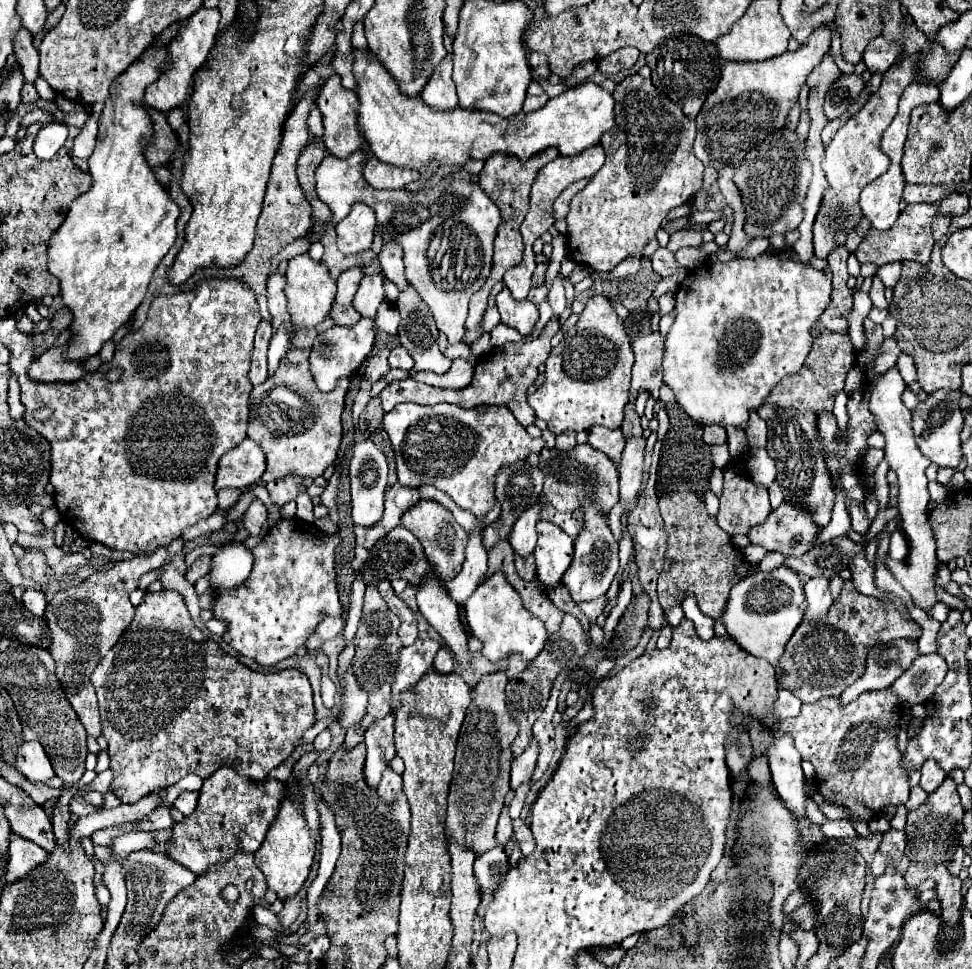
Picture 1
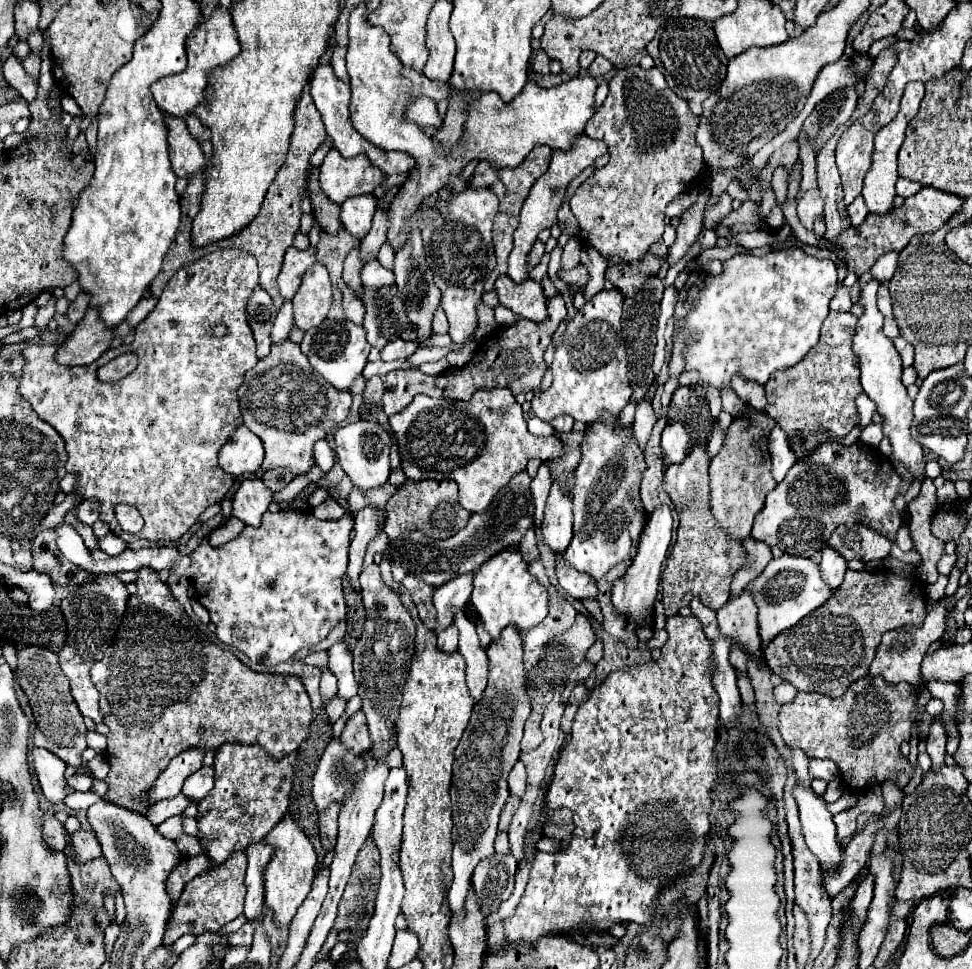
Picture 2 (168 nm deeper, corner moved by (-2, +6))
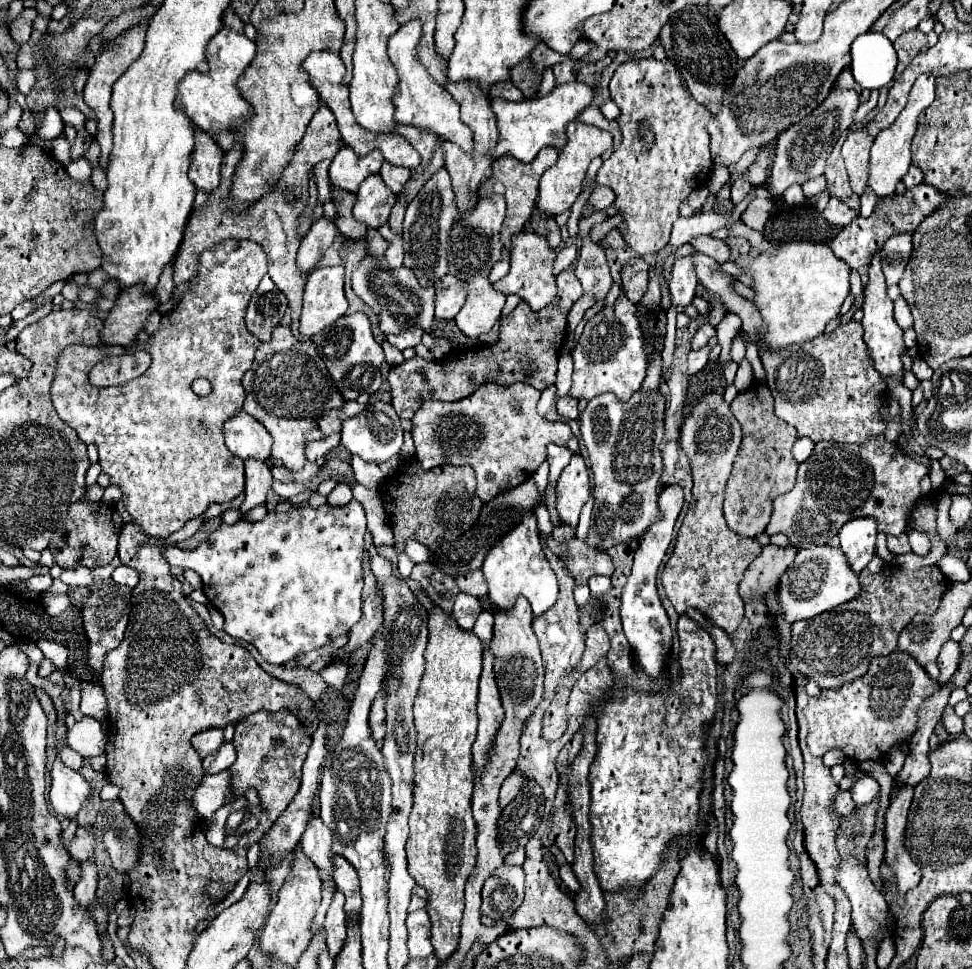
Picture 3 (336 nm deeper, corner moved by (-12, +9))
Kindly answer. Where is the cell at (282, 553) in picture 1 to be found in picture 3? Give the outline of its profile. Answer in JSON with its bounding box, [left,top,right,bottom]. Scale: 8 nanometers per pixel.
[164,499,364,665]

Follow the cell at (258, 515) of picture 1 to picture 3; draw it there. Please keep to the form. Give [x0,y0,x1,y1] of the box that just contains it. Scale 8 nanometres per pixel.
[240,459,272,515]

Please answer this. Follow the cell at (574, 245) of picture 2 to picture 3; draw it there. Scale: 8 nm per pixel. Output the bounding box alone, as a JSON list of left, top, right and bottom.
[591,213,624,241]

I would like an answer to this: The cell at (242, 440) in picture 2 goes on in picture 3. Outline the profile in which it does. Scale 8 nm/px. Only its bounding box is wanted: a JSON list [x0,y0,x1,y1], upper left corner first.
[224,411,272,461]

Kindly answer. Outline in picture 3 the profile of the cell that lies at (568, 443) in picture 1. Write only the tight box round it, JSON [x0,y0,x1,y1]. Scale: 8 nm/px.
[556,395,578,419]

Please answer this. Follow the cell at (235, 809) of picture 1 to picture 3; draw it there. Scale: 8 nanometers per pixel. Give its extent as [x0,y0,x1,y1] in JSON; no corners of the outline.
[230,709,310,843]

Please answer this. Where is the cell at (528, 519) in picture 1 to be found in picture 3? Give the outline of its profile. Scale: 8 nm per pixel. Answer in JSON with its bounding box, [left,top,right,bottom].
[548,445,572,483]

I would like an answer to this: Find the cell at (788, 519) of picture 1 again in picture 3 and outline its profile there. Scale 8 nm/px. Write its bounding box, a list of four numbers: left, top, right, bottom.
[766,435,928,549]

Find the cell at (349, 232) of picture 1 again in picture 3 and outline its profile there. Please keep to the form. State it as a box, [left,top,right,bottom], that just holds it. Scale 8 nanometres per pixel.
[354,173,396,229]

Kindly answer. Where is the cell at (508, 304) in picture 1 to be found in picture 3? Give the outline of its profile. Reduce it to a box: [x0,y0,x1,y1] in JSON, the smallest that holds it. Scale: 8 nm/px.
[494,231,556,311]

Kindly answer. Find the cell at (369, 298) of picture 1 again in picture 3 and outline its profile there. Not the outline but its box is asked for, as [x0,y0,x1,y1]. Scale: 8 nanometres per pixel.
[380,223,404,269]

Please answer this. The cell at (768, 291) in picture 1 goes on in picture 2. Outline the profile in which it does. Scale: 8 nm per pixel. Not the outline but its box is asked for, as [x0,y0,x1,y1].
[680,248,838,390]

